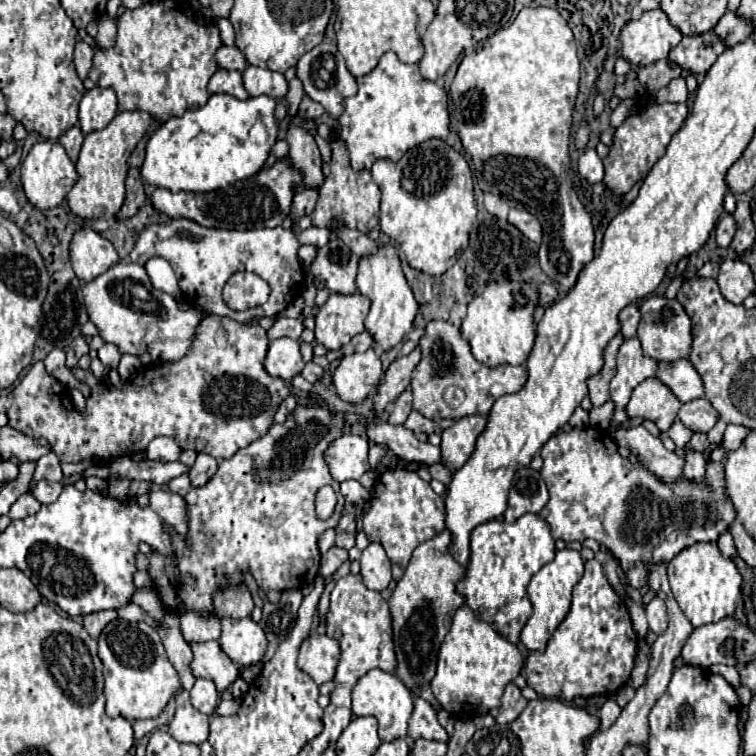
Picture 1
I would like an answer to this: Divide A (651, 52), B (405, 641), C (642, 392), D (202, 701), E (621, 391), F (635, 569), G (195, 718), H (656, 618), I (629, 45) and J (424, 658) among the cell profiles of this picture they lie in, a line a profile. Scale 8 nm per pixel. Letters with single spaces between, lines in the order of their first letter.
A I
B J
C
D
E
F
G
H

